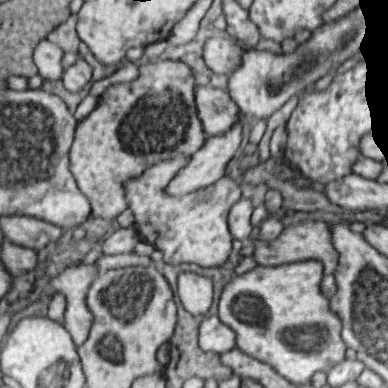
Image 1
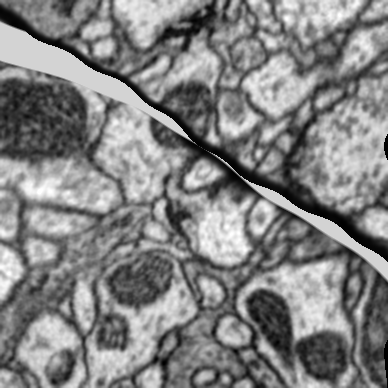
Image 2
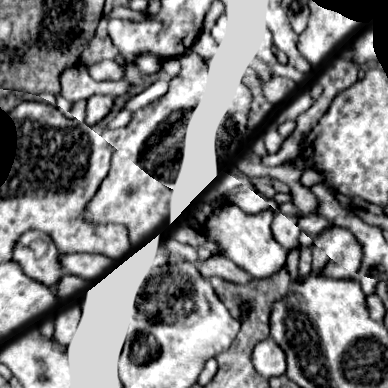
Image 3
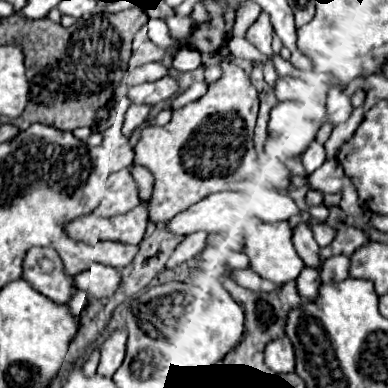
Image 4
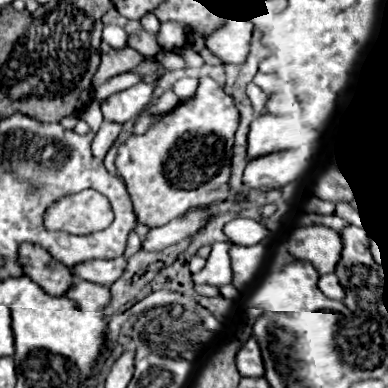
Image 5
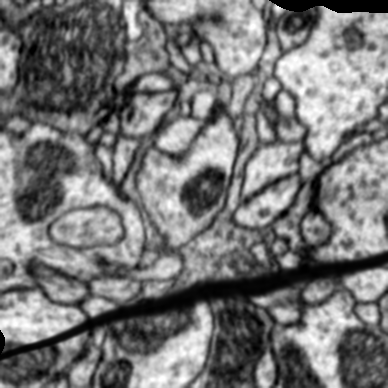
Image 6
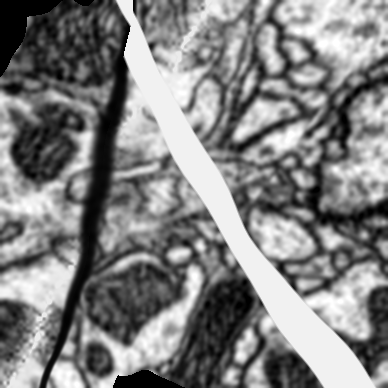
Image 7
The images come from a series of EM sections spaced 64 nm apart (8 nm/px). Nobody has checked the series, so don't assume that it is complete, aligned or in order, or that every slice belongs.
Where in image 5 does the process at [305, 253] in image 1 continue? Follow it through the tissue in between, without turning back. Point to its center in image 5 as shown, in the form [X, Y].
[322, 247]

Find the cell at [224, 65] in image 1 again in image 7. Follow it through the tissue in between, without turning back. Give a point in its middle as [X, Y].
[311, 77]

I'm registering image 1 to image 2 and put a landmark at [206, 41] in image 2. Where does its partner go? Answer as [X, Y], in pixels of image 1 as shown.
[177, 50]

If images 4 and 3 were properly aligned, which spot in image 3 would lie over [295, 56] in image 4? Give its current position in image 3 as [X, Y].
[293, 62]

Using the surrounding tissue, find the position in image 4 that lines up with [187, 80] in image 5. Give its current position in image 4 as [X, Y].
[219, 70]

